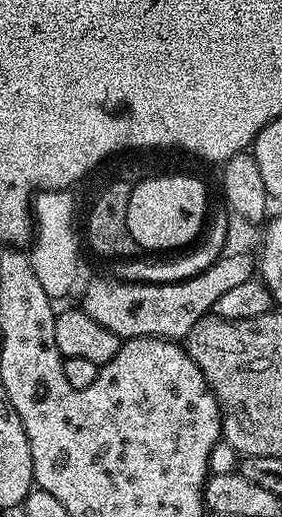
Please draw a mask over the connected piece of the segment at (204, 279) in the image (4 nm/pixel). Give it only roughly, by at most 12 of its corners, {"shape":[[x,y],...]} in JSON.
{"shape":[[245,252],[185,281],[107,278],[85,288],[99,326],[184,341],[219,297],[254,279]]}

